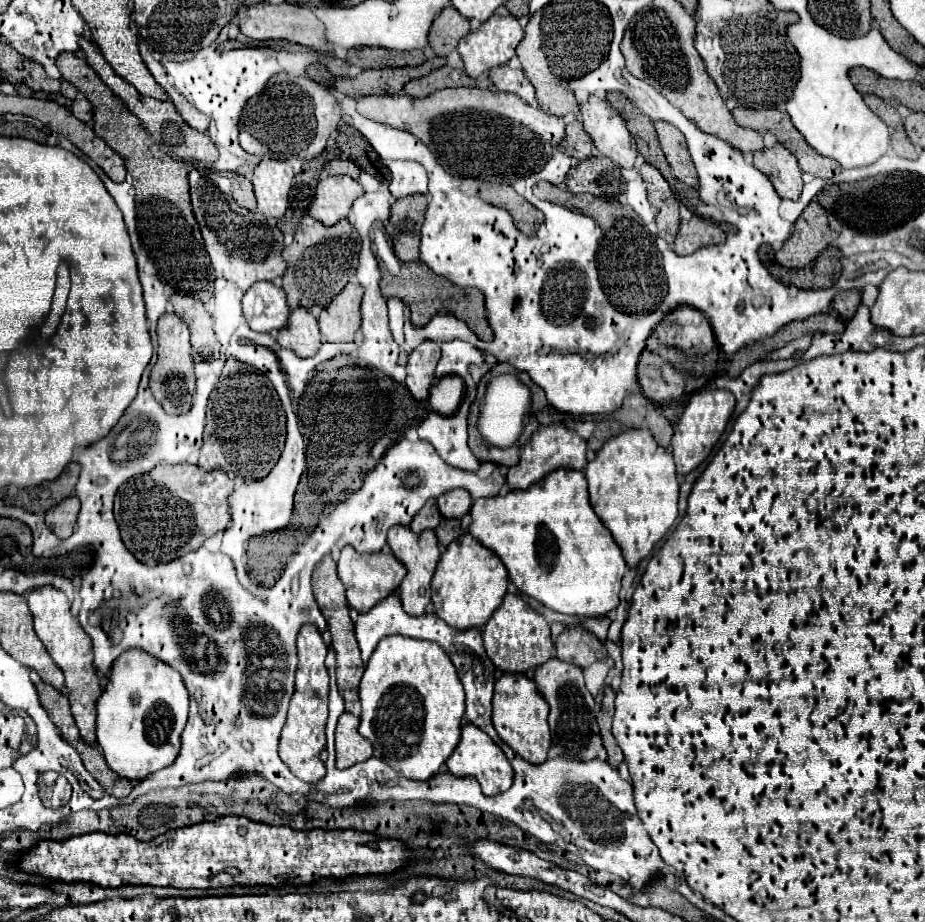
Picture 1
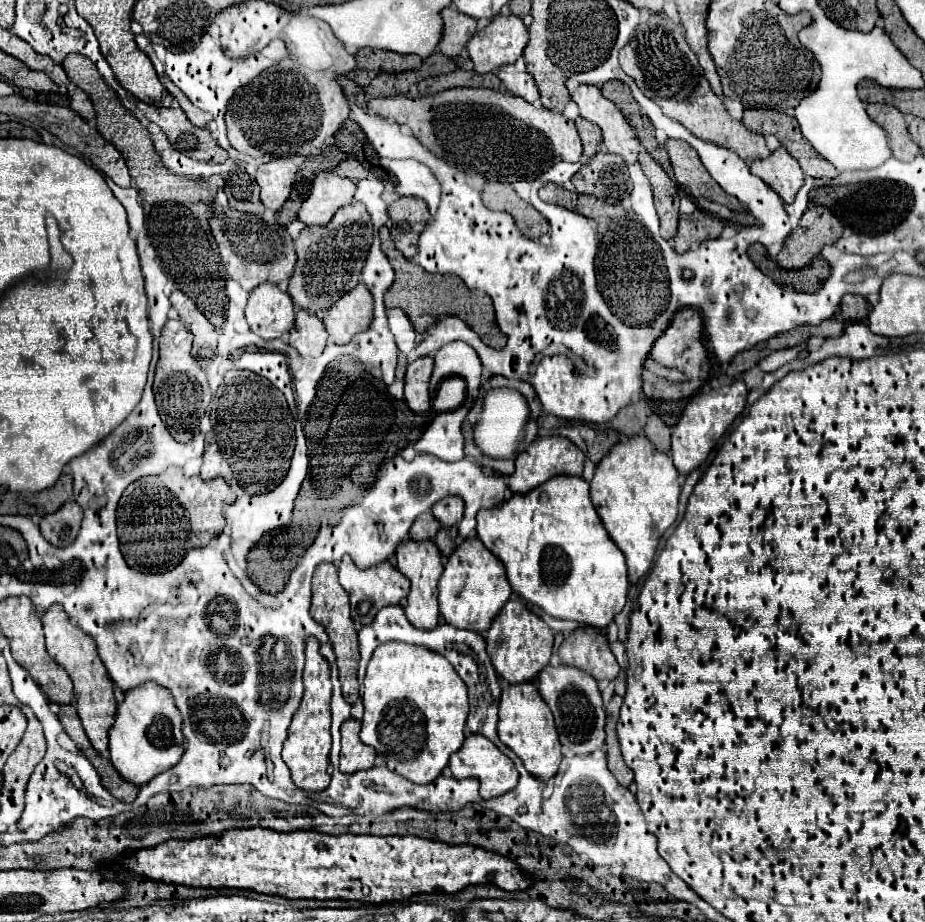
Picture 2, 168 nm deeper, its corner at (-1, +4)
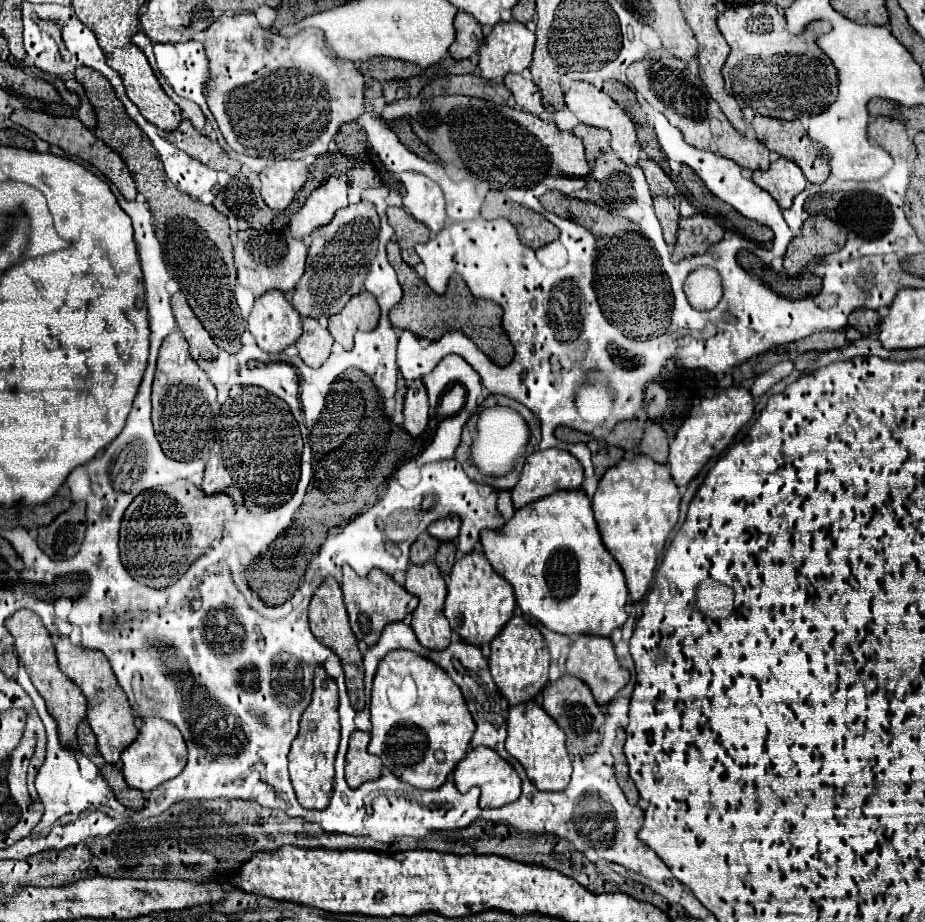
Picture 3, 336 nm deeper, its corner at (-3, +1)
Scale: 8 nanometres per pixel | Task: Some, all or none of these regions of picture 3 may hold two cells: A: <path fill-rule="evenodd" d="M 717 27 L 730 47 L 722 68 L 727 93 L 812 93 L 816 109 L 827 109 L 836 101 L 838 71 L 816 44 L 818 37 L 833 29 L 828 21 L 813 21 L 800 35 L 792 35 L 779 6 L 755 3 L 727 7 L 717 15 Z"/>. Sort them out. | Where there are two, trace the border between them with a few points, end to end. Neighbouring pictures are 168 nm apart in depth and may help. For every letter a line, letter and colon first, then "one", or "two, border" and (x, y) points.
A: one

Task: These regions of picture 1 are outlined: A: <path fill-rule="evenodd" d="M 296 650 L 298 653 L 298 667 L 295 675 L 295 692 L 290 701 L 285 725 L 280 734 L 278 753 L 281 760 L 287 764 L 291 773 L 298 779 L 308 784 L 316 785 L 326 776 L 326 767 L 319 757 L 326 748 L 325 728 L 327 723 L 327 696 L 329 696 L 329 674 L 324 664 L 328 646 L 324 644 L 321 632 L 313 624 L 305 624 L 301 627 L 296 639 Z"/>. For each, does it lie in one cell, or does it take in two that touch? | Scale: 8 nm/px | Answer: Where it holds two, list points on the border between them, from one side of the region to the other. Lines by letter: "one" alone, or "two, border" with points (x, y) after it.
A: one

